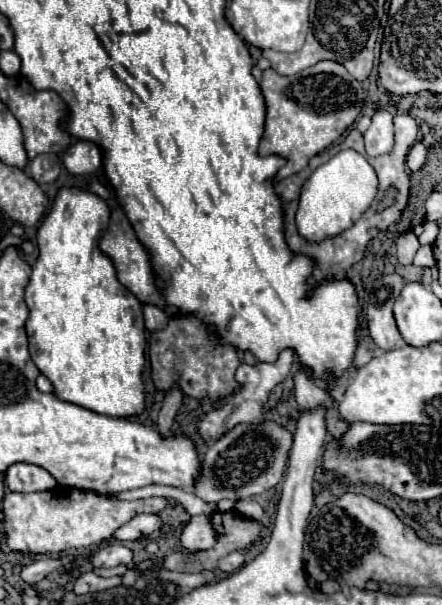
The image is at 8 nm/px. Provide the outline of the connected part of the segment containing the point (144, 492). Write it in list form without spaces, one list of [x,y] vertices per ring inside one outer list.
[[[144,486],[144,488],[136,488],[136,490],[128,490],[128,492],[116,494],[114,498],[136,500],[136,498],[150,498],[150,496],[166,496],[166,498],[178,500],[190,516],[212,514],[212,512],[216,512],[216,504],[208,504],[208,502],[204,502],[204,500],[198,498],[192,490],[172,488],[172,486]]]

